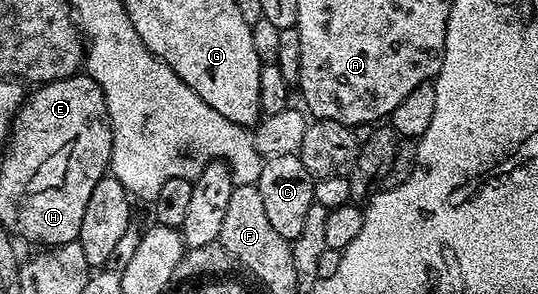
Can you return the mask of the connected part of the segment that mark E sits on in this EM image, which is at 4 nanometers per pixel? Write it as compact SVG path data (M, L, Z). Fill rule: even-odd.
M78 72L70 78L61 78L58 82L47 82L36 87L33 95L22 101L16 118L20 122L29 122L29 134L39 134L45 140L61 142L59 150L53 156L53 164L58 168L55 176L63 176L67 154L65 150L85 150L85 164L108 167L113 151L113 127L109 124L109 113L105 107L105 97L99 84L88 73Z

